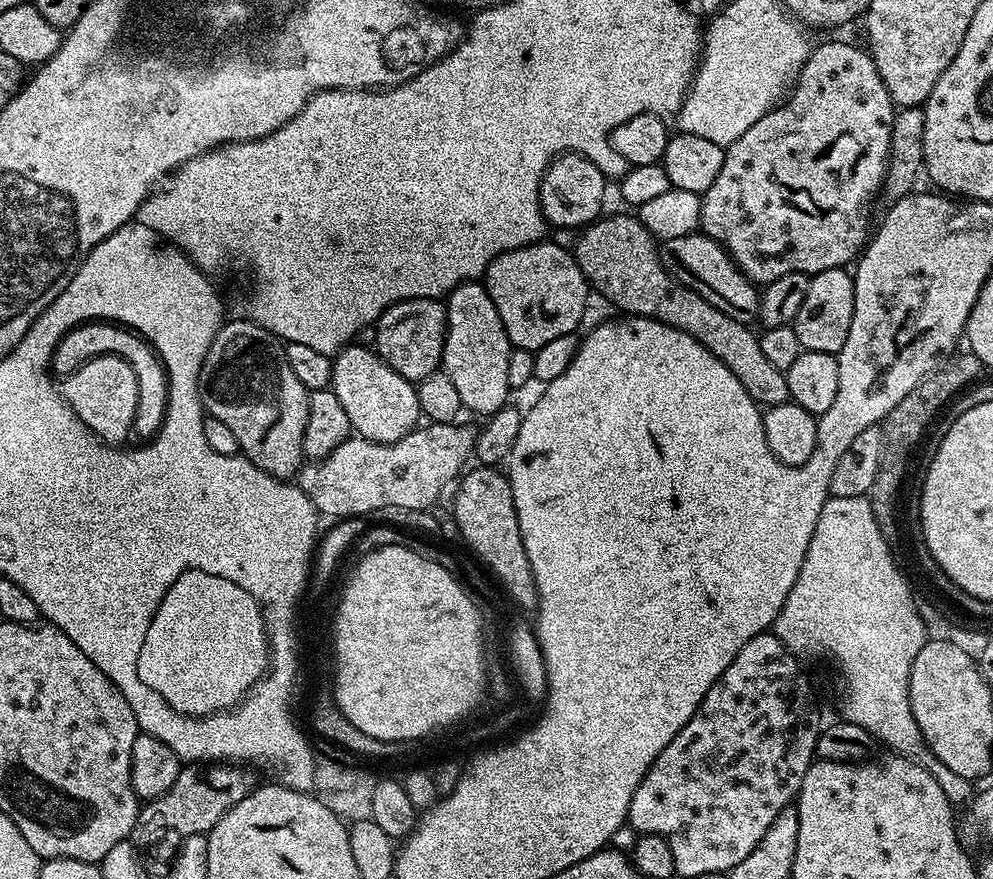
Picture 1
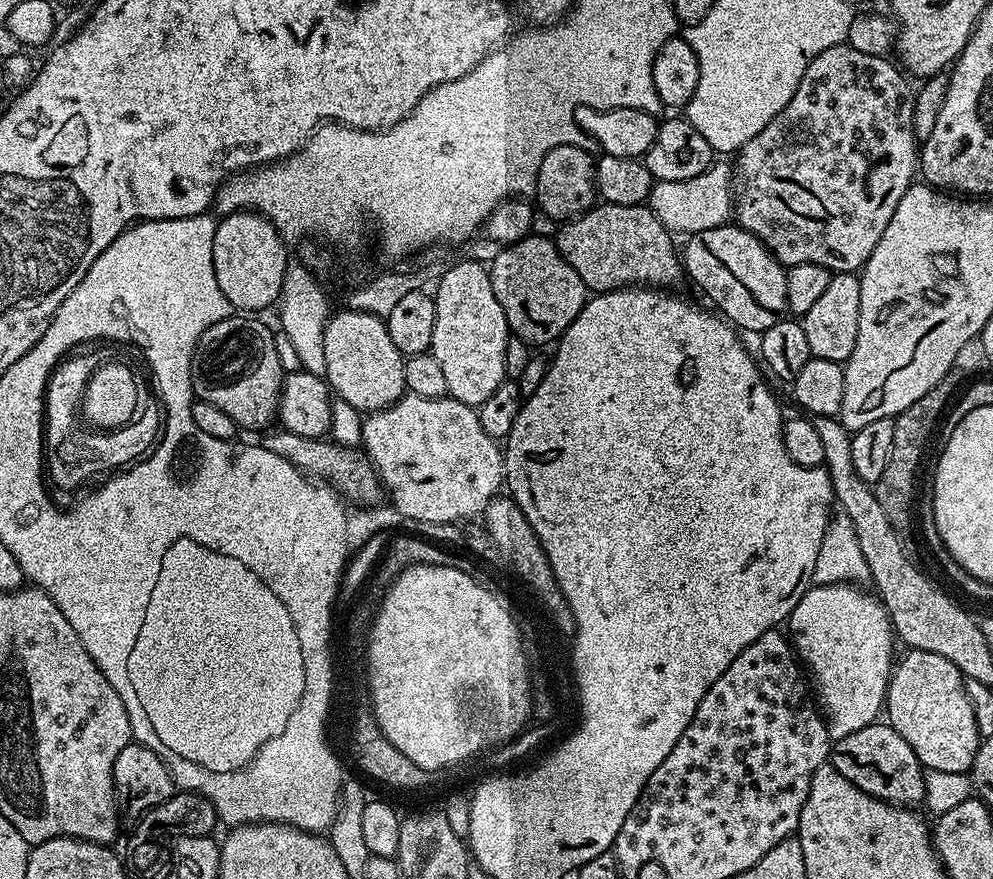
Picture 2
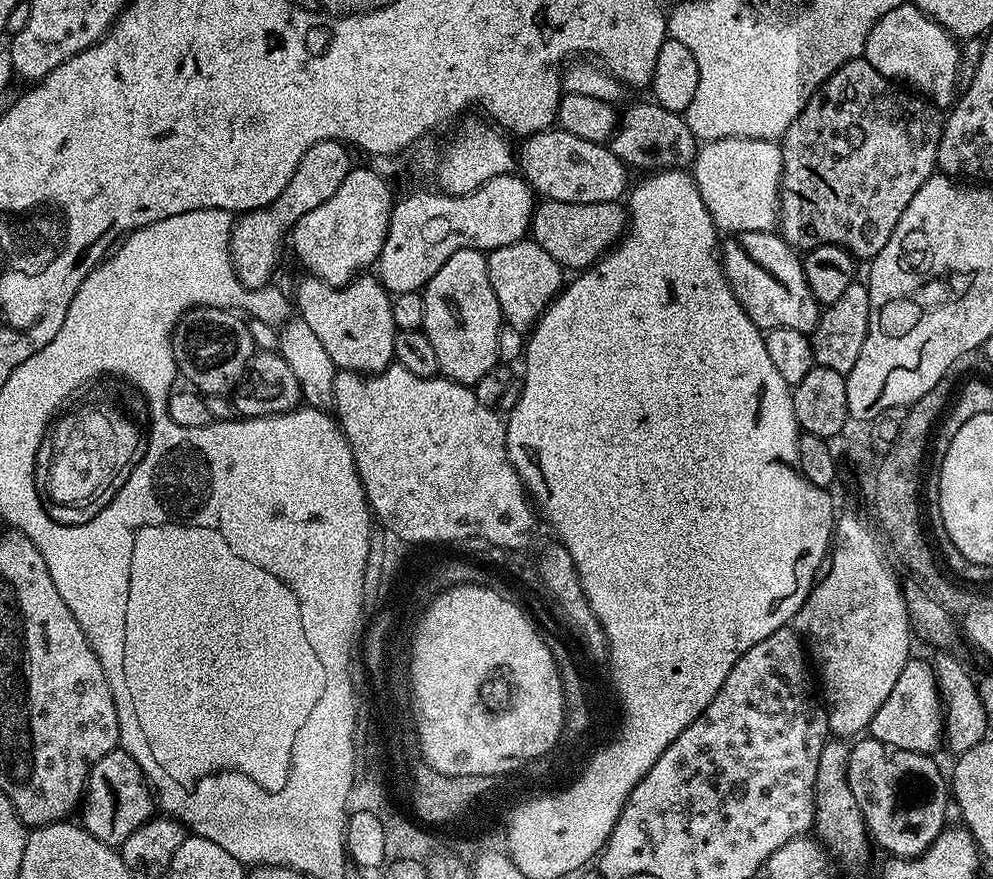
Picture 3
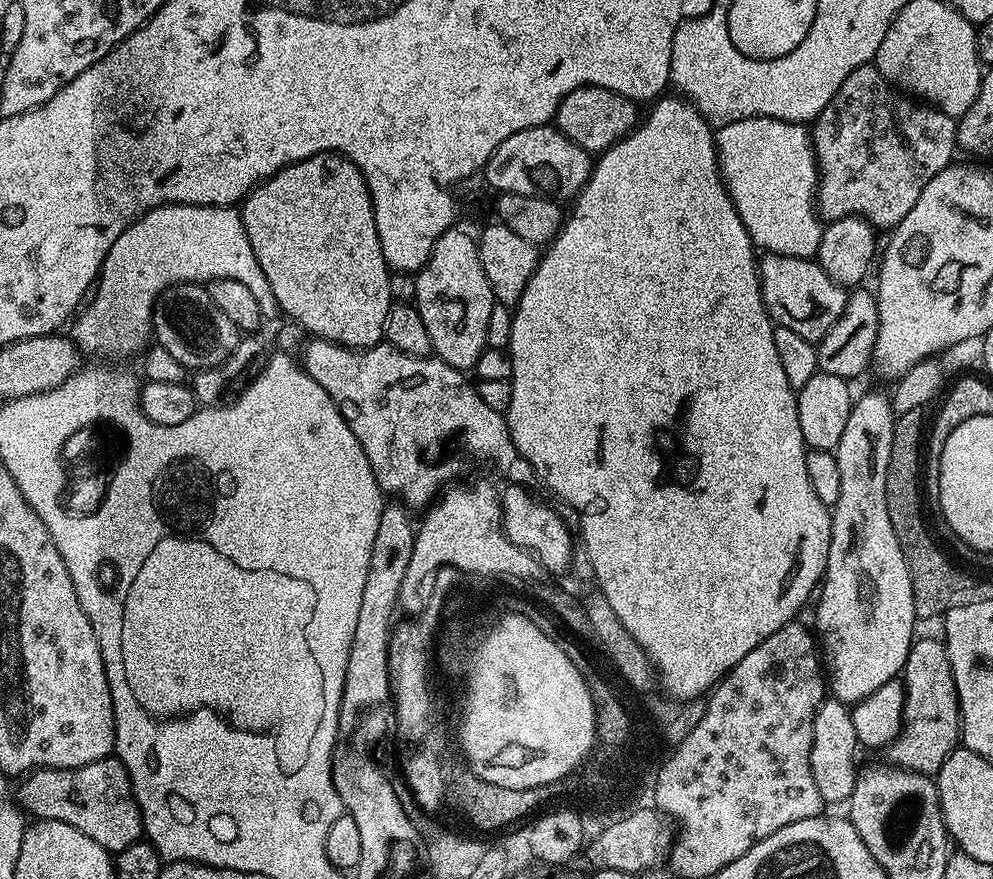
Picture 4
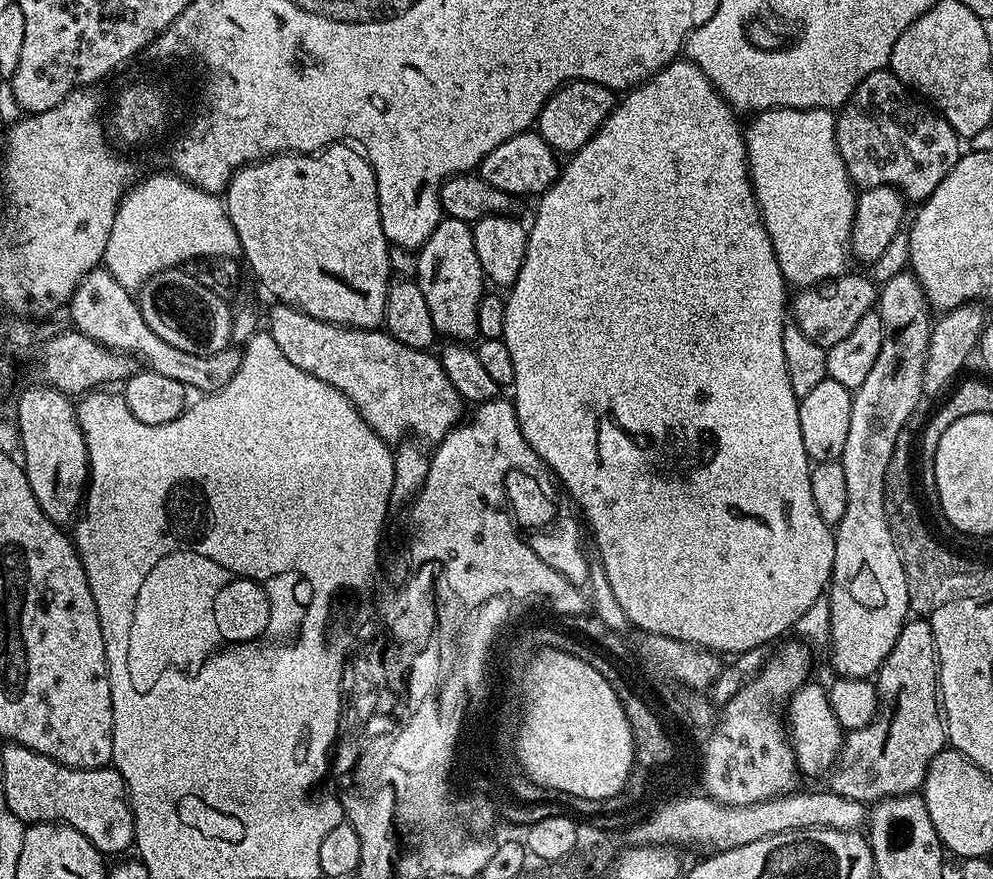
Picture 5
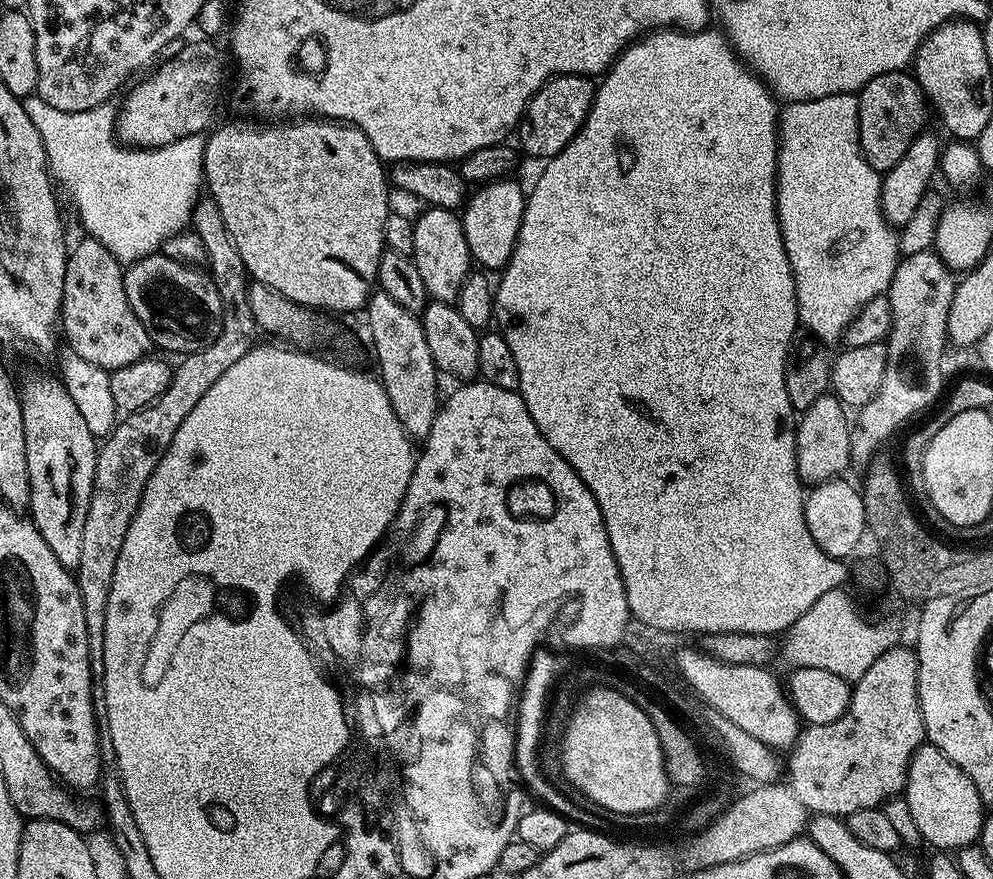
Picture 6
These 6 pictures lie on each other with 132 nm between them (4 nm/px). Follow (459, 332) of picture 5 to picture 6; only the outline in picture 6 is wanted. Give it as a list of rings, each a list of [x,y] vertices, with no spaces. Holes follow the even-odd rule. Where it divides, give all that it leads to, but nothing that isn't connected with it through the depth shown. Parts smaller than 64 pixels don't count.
[[[425,207],[425,212],[414,220],[414,250],[412,251],[412,261],[418,266],[418,275],[426,286],[429,297],[432,300],[441,300],[443,303],[451,304],[455,301],[456,295],[460,293],[460,287],[465,278],[468,277],[474,261],[468,254],[466,246],[466,234],[460,224],[460,216],[450,209]]]

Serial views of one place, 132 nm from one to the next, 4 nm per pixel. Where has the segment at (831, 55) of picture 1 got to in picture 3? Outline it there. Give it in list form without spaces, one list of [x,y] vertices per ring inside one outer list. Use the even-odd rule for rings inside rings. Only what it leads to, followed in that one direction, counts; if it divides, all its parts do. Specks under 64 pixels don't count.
[[[863,58],[851,60],[843,64],[830,78],[821,84],[820,89],[815,92],[806,102],[802,114],[790,122],[786,134],[779,141],[780,153],[782,154],[782,174],[780,175],[780,215],[778,217],[778,232],[784,237],[787,244],[797,250],[817,248],[819,244],[833,244],[839,248],[845,248],[857,261],[868,262],[872,257],[878,255],[882,246],[890,242],[890,234],[894,234],[894,226],[902,218],[906,206],[910,206],[910,198],[918,194],[918,190],[937,171],[936,147],[942,138],[945,117],[941,109],[931,102],[925,102],[919,95],[897,86],[893,81],[887,80],[870,62]]]

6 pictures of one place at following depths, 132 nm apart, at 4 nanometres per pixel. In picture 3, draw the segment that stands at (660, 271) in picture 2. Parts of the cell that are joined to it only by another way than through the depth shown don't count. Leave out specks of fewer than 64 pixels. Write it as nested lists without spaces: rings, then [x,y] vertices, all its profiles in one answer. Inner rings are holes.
[[[541,199],[532,211],[530,239],[542,246],[542,250],[546,250],[546,254],[550,254],[561,269],[583,270],[609,251],[625,231],[626,212],[619,203],[563,204],[557,200]]]

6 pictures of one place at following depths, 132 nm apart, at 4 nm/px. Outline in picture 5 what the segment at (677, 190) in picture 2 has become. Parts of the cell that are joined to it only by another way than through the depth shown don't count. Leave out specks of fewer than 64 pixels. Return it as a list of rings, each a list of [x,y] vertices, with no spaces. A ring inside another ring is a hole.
[[[765,108],[755,113],[743,129],[752,193],[764,219],[778,266],[789,285],[810,288],[845,275],[850,261],[852,223],[857,189],[842,162],[836,141],[835,111],[827,108]]]

